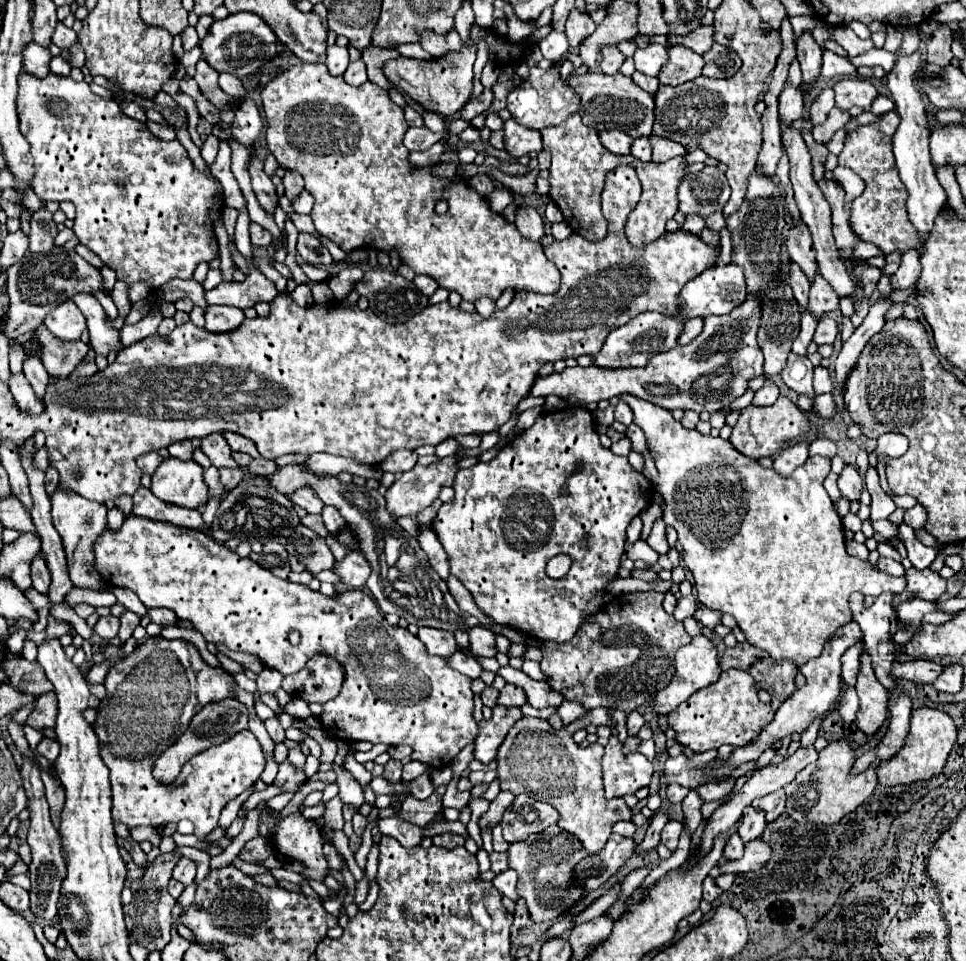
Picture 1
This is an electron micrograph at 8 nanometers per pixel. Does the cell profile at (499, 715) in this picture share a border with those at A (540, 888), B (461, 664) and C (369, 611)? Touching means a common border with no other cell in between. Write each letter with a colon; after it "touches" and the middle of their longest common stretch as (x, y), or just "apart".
A: apart
B: apart
C: touches (477, 732)

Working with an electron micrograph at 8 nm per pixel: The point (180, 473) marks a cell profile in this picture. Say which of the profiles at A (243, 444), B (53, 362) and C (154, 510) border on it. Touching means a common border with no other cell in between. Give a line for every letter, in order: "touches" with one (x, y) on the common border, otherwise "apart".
A: apart
B: apart
C: touches (170, 503)

